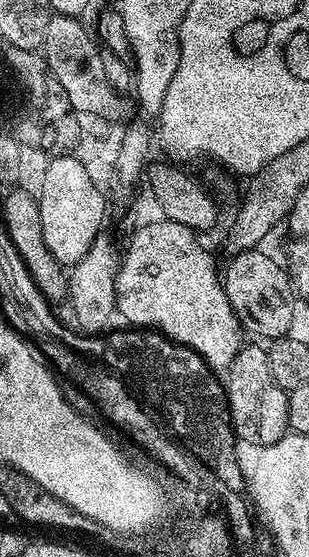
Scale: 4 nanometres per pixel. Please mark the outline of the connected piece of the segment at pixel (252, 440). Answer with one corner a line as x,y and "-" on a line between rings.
241,345
238,356
234,356
234,364
226,372
226,389
228,391
228,407
232,413
232,427
236,430
236,437
241,443
249,442
252,448
269,446
282,436
289,433
288,429
288,391
276,383
274,376
270,376
268,352
263,345

